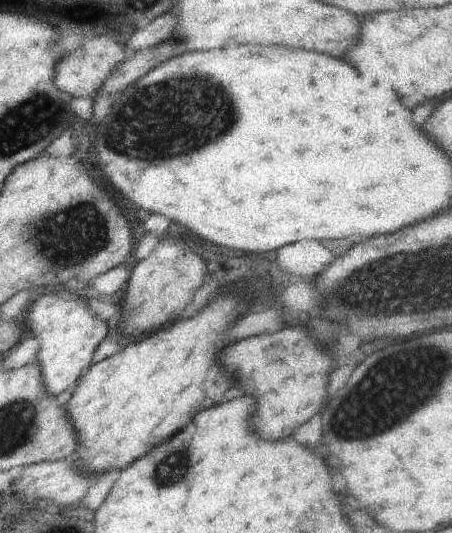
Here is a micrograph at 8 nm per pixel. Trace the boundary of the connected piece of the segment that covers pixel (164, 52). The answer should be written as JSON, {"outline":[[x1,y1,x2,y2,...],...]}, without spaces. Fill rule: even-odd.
{"outline":[[170,39,148,49,128,52,127,58,102,82,94,99,122,92,157,65,188,51,186,44]]}

